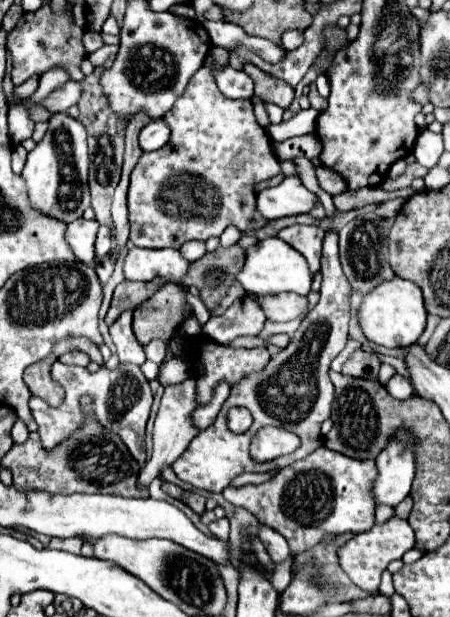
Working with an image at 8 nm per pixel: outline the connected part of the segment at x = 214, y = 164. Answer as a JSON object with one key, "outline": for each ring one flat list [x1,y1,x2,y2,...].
{"outline":[[207,68,193,74,189,86,175,102,175,106,163,116,171,128,169,142,149,154,143,154,131,172,131,184,127,194,131,240,139,248,179,248,187,240,207,240,209,236,221,236,221,232,233,224,241,232,261,228,267,220,255,210,253,184,269,180,281,174,279,160,271,150,267,132,257,124,251,100,223,98,215,80]]}

